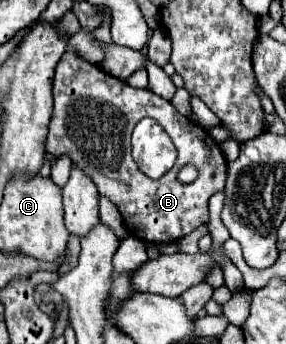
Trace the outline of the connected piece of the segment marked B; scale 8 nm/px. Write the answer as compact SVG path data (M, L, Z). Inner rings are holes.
M66 49L56 67L54 113L48 125L46 153L54 157L68 155L94 181L98 193L118 207L128 231L154 245L178 241L208 223L208 199L222 191L226 183L224 153L204 127L180 115L170 101L150 89L134 89L126 81L114 79L114 75L88 63L74 49ZM144 117L158 121L178 151L174 167L160 179L146 177L130 155L132 129ZM188 163L200 169L200 177L190 185L182 185L176 175Z

